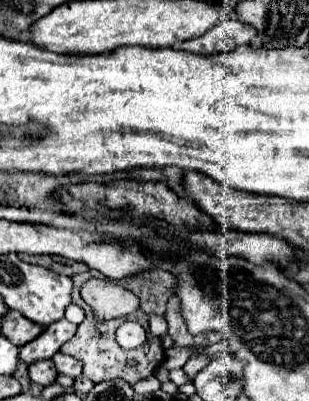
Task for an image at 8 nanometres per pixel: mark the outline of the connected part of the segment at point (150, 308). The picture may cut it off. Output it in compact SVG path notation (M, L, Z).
M151 268L147 272L139 272L135 276L123 278L123 280L113 280L117 284L121 284L123 288L131 290L133 294L141 296L141 308L145 310L147 318L151 314L163 314L165 312L165 304L169 300L169 288L175 286L175 278L161 270L161 268Z

